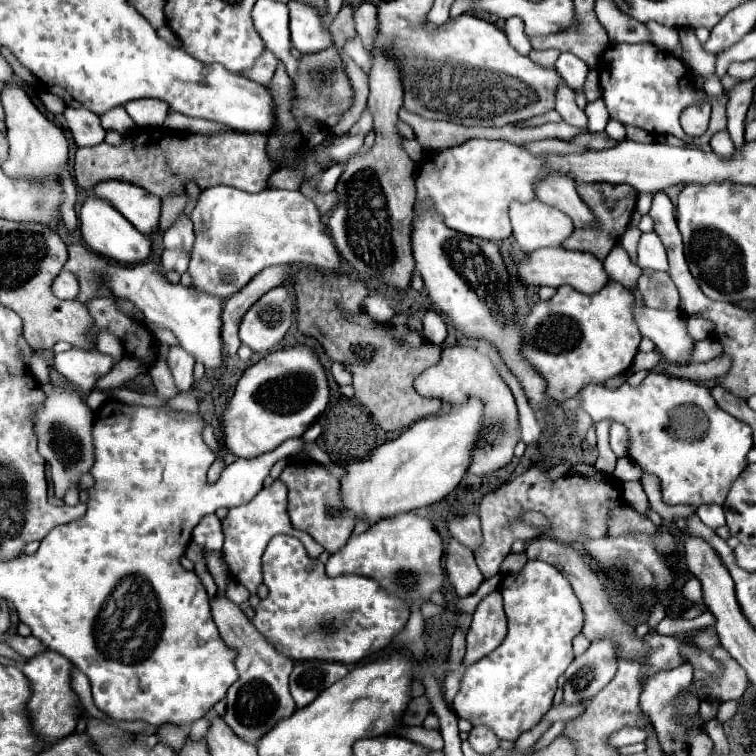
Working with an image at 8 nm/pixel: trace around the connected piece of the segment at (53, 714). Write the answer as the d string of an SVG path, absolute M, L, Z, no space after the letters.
M45 648L45 652L41 652L41 656L29 658L19 668L31 680L31 688L33 688L33 696L29 700L29 712L31 712L29 718L33 720L33 728L41 736L45 736L45 740L49 740L49 744L53 744L53 742L65 738L67 734L75 732L77 720L85 708L83 708L79 696L71 690L71 668L73 668L73 664L65 656Z

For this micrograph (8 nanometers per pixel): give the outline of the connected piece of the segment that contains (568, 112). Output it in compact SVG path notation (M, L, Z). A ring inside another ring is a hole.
M561 86L559 90L557 90L557 106L555 106L555 110L561 114L561 118L567 122L567 124L571 124L571 126L575 126L575 128L587 128L587 116L585 116L585 112L575 104L575 98L573 98L575 94L569 90L569 88L565 88L565 86Z

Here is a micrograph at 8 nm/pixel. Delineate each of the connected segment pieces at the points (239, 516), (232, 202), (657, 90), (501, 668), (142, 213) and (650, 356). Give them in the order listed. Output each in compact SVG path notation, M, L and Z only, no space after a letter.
M275 480L271 486L259 490L251 502L231 508L223 520L223 534L225 534L223 558L229 570L233 572L233 576L237 578L237 582L241 582L251 594L257 594L257 586L261 584L261 556L273 536L291 534L299 538L311 558L319 558L319 554L323 552L323 548L309 534L295 530L291 526L289 514L287 514L287 488L281 480Z
M211 186L207 194L199 196L199 202L191 214L195 224L195 246L191 252L189 274L191 286L217 298L229 298L239 292L255 274L271 264L305 264L323 272L341 274L341 256L321 222L315 202L301 192L267 188L263 192L245 192L233 186Z
M651 42L643 44L617 44L603 52L601 64L599 64L599 80L603 88L603 102L607 106L607 112L611 118L637 126L649 134L673 134L687 144L709 144L711 136L715 132L721 132L727 128L727 116L725 116L725 104L715 102L713 104L713 116L709 130L699 136L691 138L683 132L679 126L679 114L689 104L697 102L697 92L689 88L689 70L681 60L675 56L669 56L669 52L663 52L655 48Z
M529 560L519 574L505 576L499 590L505 600L507 636L499 648L495 648L491 654L487 654L485 658L481 658L479 662L471 664L465 670L465 674L461 676L461 684L453 708L459 718L469 720L473 726L481 724L491 728L497 734L497 738L517 740L519 734L531 730L551 708L553 694L557 690L555 682L573 662L571 642L581 632L585 618L583 618L581 602L571 590L569 580L565 580L565 576L551 564L539 560Z
M101 180L91 188L91 194L109 202L117 212L121 212L139 232L151 234L159 226L161 198L145 192L137 184L125 180Z
M638 351L636 354L631 370L633 372L638 372L641 370L651 370L660 362L661 355L657 351L652 351L649 353Z

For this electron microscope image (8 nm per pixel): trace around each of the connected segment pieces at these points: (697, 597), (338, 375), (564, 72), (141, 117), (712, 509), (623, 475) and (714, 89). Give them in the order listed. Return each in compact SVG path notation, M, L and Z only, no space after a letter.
M691 578L685 582L683 590L681 590L683 598L689 602L701 602L701 582L697 578Z
M333 362L331 374L333 374L333 378L337 380L339 386L341 386L341 384L351 384L351 374L349 374L349 372L345 370L345 366L341 366L339 362Z
M561 52L557 62L555 62L555 70L561 74L561 78L573 88L573 90L583 90L583 84L585 84L585 78L587 78L587 72L585 72L587 64L573 56L571 52Z
M155 98L133 100L133 102L125 104L125 110L133 118L133 122L141 128L161 126L169 114L169 106L161 100L155 100Z
M709 504L709 506L701 506L697 510L697 516L701 518L703 524L707 524L709 528L717 530L721 526L725 526L725 514L723 514L723 508L717 506L717 504Z
M629 458L617 460L617 468L613 472L617 480L641 480L641 474L641 468L637 468L637 464L633 464L633 460Z
M707 76L705 78L705 92L709 96L721 96L721 94L725 94L725 90L721 86L721 80L717 76Z

